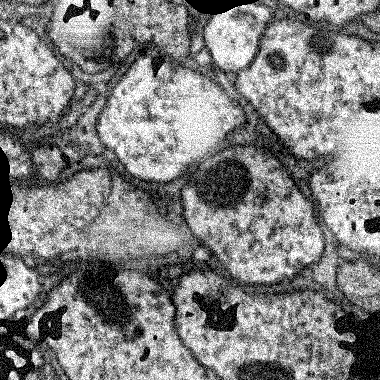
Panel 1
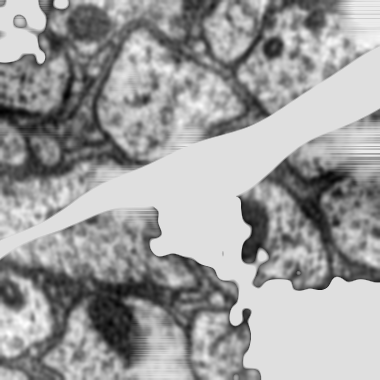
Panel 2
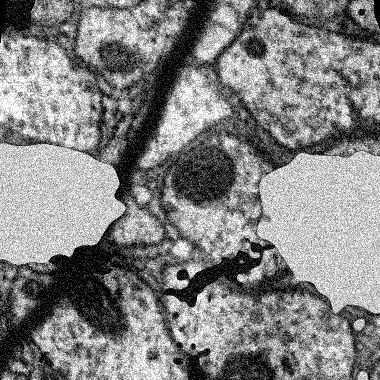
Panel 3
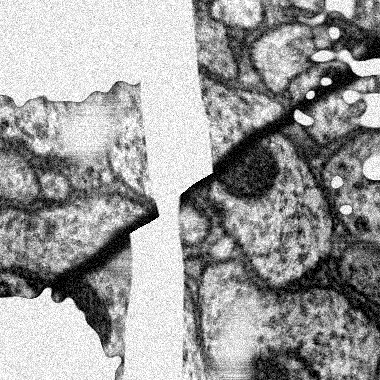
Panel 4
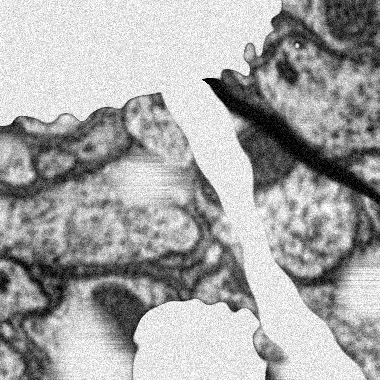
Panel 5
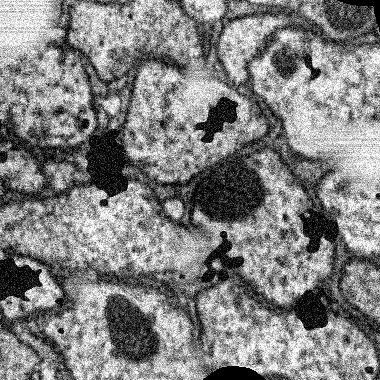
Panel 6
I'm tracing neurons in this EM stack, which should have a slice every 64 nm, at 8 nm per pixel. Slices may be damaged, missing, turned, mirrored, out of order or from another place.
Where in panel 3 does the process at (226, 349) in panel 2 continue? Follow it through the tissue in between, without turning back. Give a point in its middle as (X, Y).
(283, 347)

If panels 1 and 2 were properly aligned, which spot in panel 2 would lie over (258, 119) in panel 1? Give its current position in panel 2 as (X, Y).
(253, 105)

